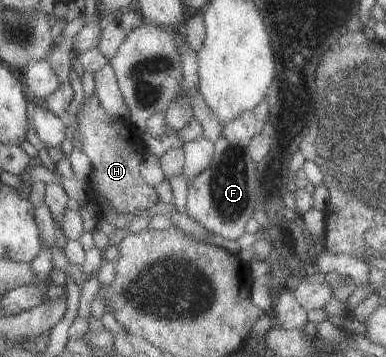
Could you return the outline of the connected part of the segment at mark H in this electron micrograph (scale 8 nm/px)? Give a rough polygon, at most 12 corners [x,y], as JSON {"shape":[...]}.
{"shape":[[83,100],[71,146],[92,165],[88,186],[118,214],[157,202],[129,124]]}

